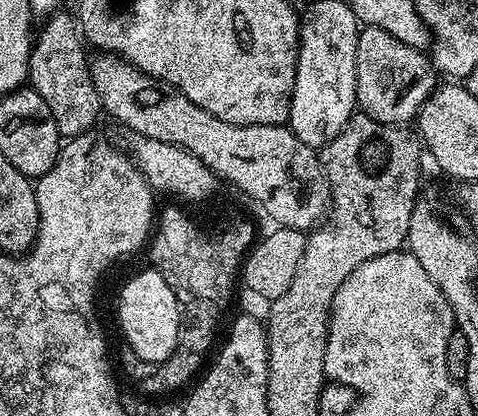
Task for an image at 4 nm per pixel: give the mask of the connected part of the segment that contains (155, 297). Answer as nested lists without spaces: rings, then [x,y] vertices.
[[[155,270],[138,272],[122,288],[118,296],[118,324],[122,327],[125,347],[136,350],[144,362],[160,365],[176,350],[178,335],[182,329],[183,305],[178,304],[179,293]]]

